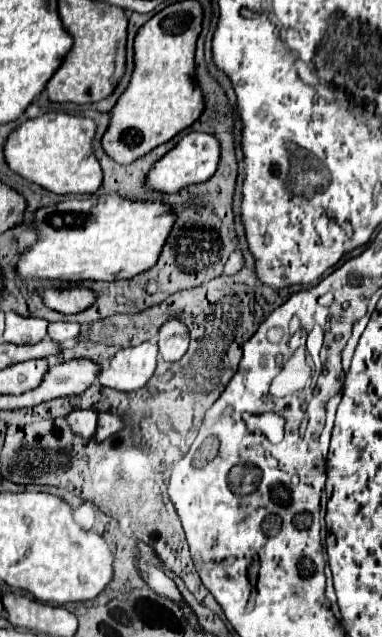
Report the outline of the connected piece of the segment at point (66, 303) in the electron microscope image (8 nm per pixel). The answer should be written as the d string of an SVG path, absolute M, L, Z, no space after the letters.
M43 288L41 290L41 300L49 310L61 312L61 314L79 314L87 310L95 300L95 292L89 288Z

